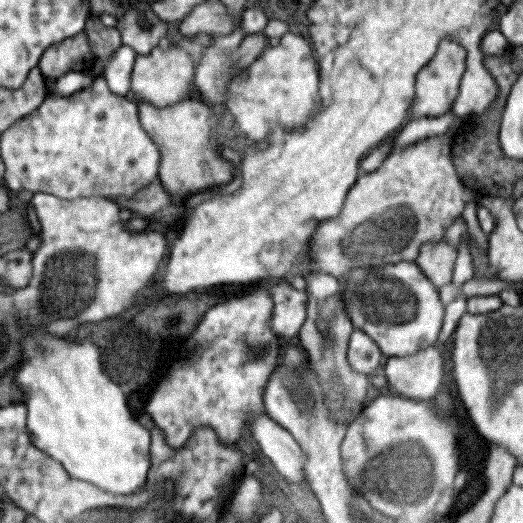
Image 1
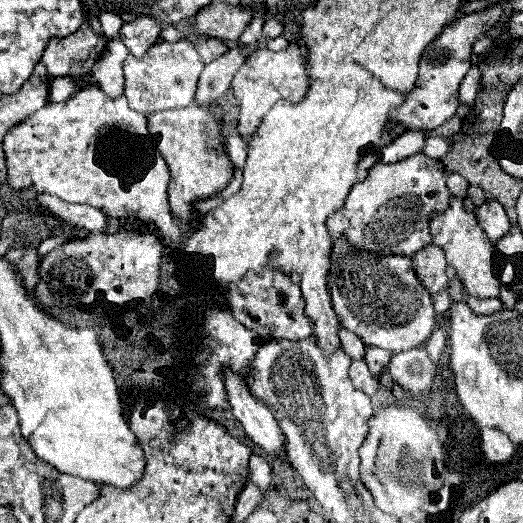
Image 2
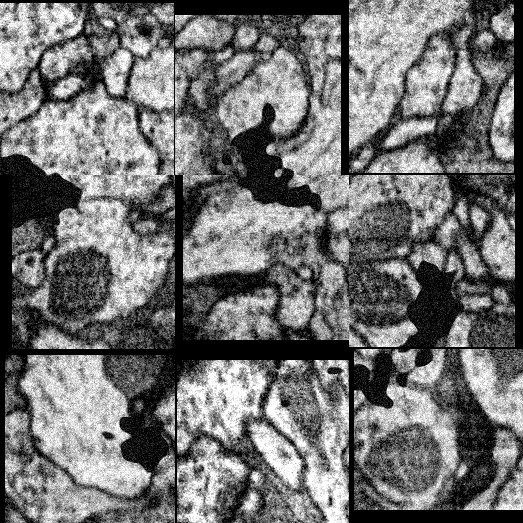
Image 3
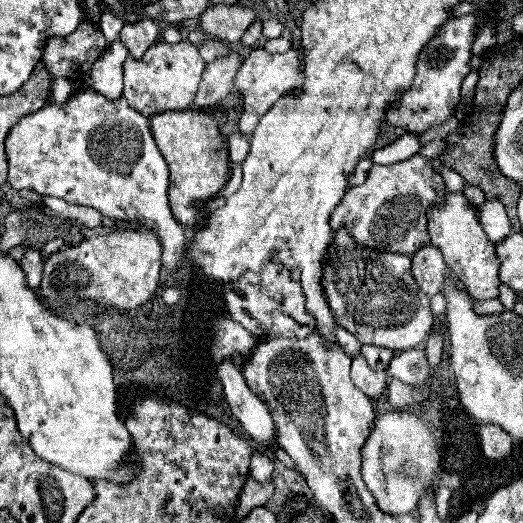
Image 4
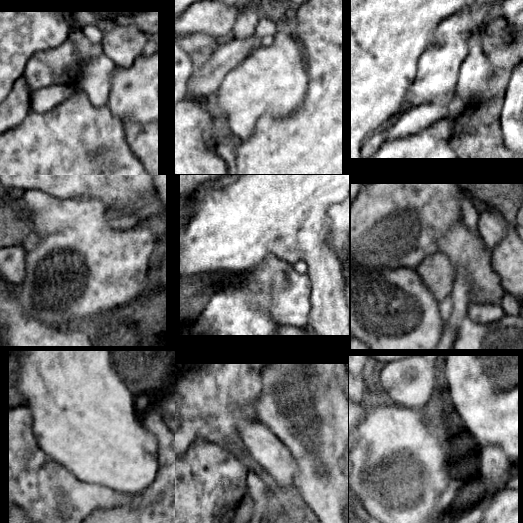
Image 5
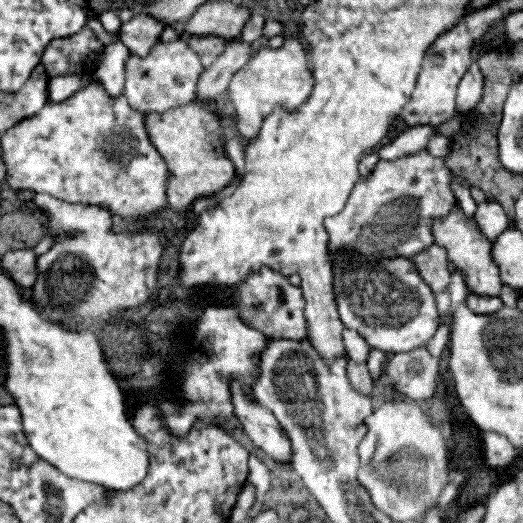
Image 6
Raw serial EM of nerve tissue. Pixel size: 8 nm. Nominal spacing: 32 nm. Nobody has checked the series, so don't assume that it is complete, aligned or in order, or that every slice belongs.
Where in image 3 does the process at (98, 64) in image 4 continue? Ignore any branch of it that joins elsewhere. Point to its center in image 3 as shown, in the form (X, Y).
(115, 71)

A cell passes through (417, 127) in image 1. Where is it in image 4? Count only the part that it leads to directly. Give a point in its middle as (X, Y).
(407, 146)

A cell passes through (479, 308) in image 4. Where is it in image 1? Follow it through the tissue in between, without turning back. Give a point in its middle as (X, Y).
(481, 305)

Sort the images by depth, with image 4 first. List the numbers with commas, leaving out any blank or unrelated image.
4, 2, 6, 5, 3, 1

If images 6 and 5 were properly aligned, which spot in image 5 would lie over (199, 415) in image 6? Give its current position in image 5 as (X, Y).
(198, 430)

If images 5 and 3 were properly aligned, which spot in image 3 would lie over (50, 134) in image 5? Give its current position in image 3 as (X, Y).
(66, 125)

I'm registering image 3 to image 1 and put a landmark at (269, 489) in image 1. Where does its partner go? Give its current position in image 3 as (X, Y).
(271, 499)

